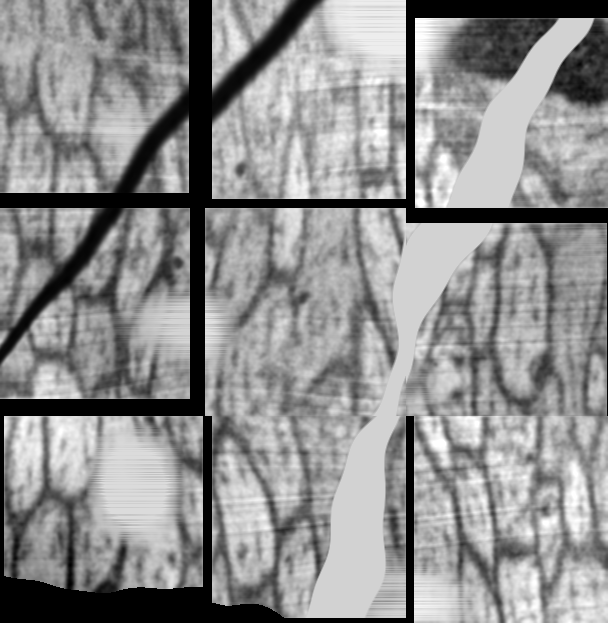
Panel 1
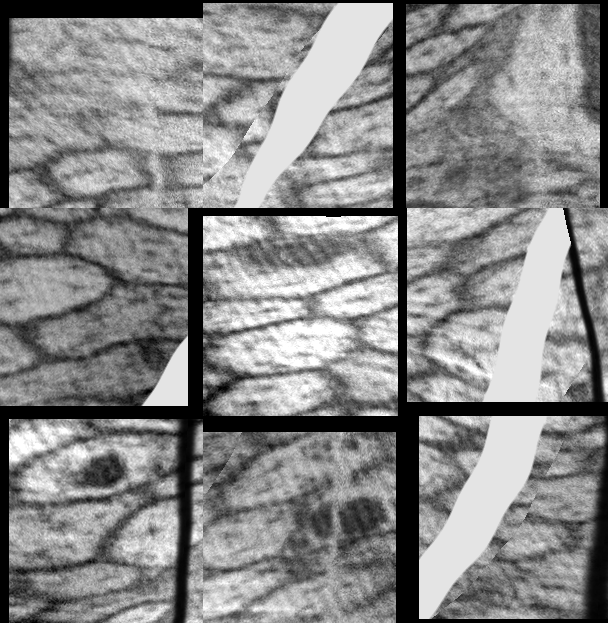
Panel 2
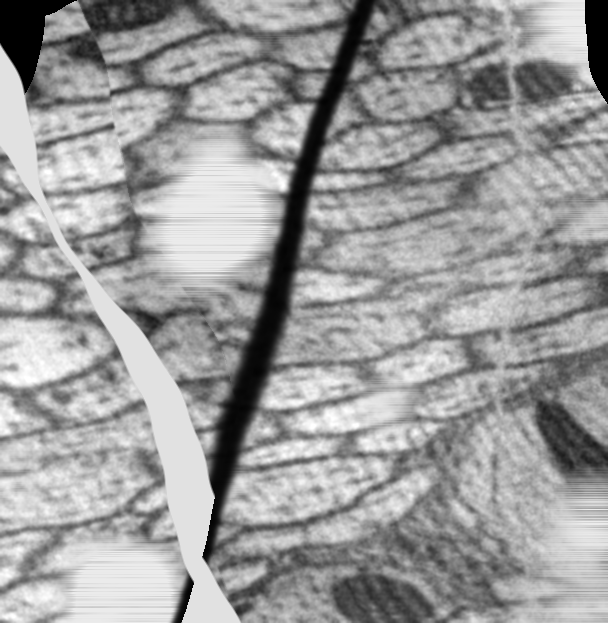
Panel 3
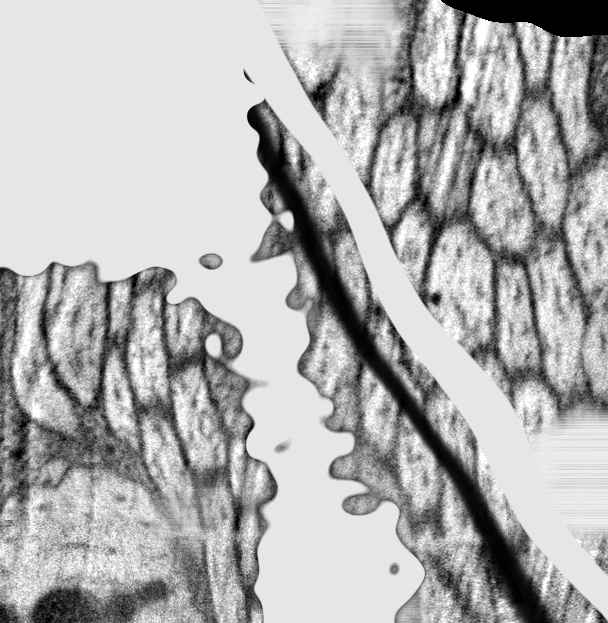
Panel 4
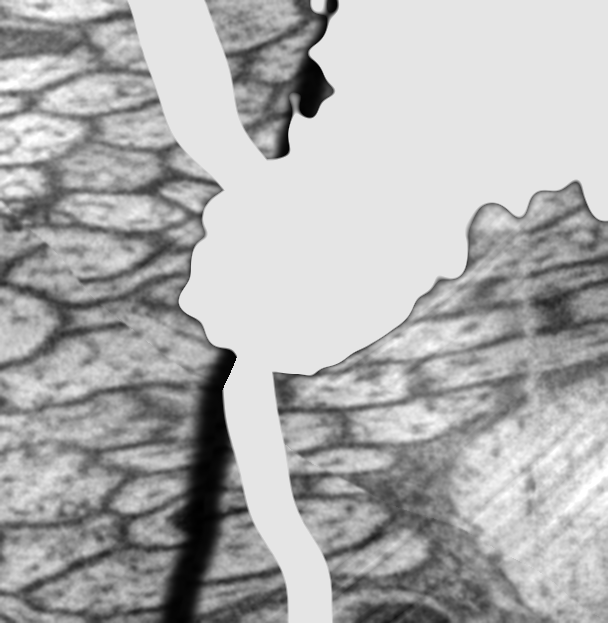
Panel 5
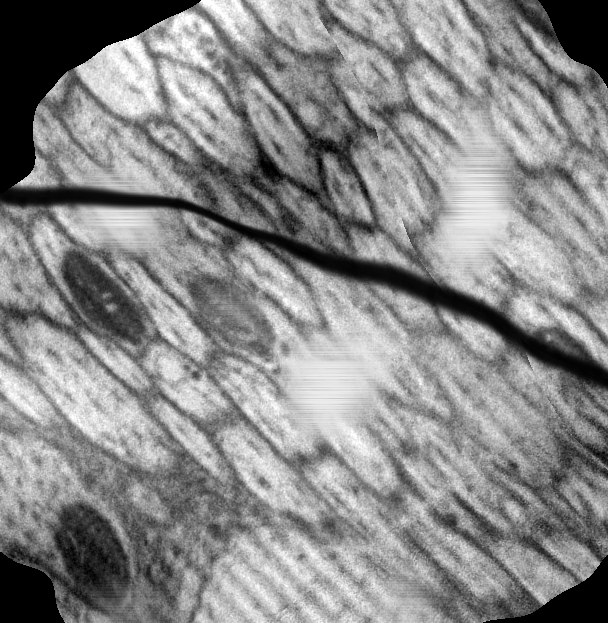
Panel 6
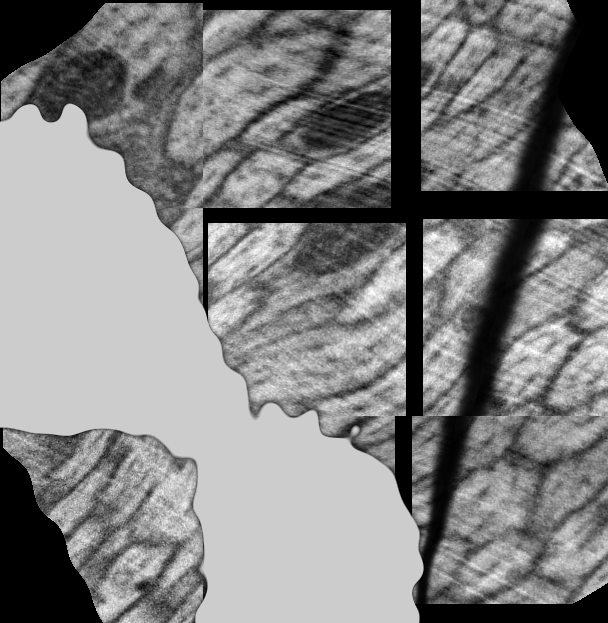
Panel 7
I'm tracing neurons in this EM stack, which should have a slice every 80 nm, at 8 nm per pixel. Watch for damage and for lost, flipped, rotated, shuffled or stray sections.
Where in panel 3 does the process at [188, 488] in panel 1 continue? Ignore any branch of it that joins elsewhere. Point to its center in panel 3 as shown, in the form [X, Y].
[4, 294]

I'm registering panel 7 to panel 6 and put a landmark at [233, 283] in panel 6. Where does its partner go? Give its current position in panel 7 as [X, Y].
[383, 241]

